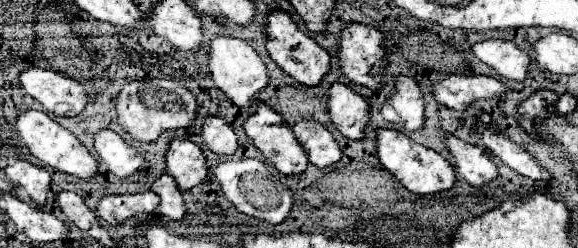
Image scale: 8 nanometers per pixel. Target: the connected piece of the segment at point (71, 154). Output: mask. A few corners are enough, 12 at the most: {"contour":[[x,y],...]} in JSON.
{"contour":[[24,110],[16,130],[54,170],[90,178],[98,162],[46,112]]}

